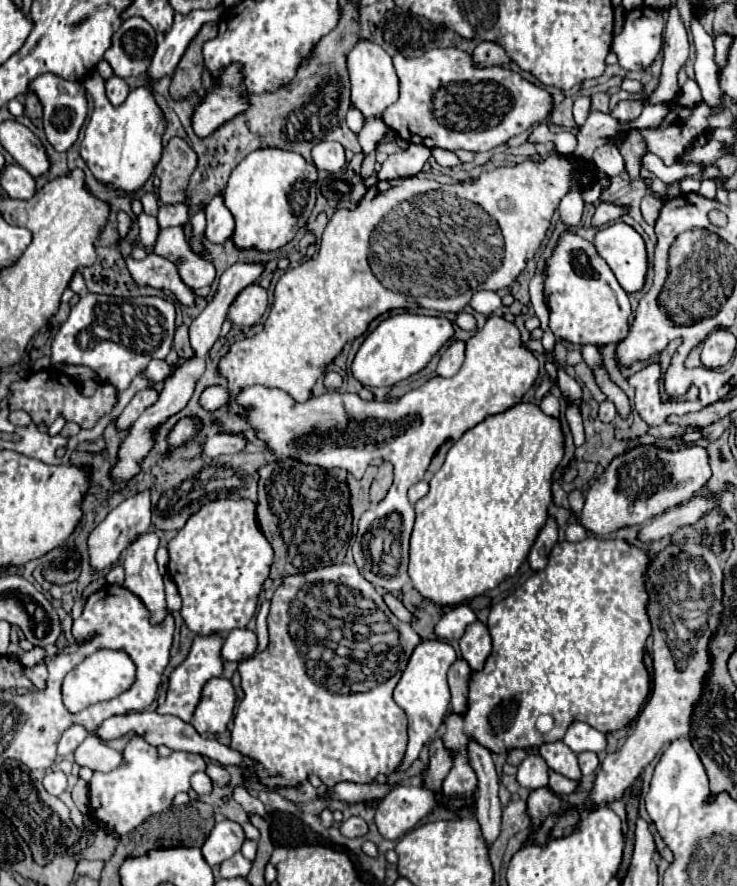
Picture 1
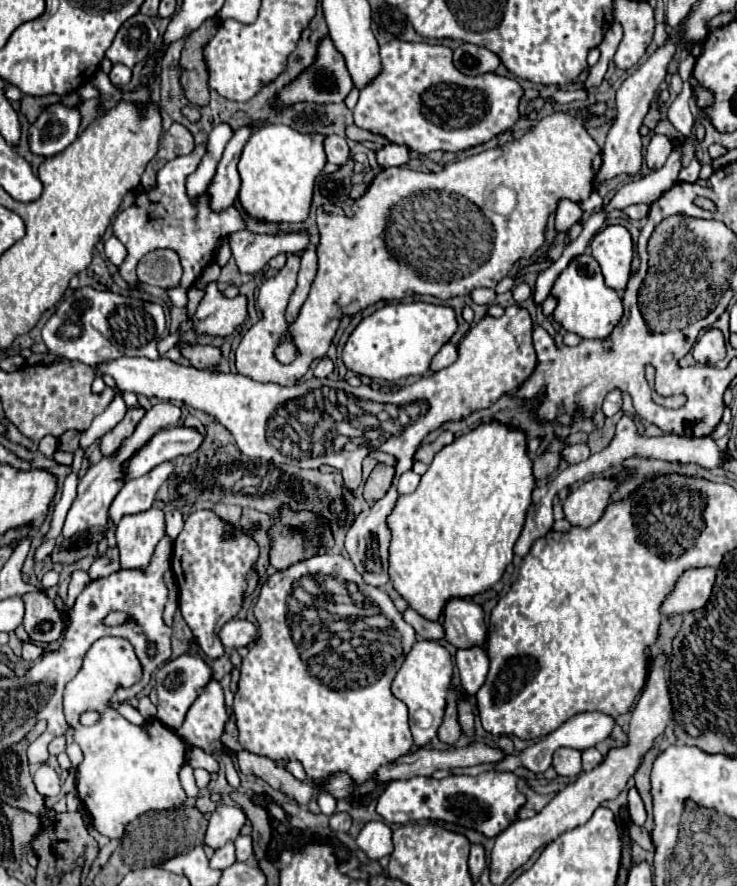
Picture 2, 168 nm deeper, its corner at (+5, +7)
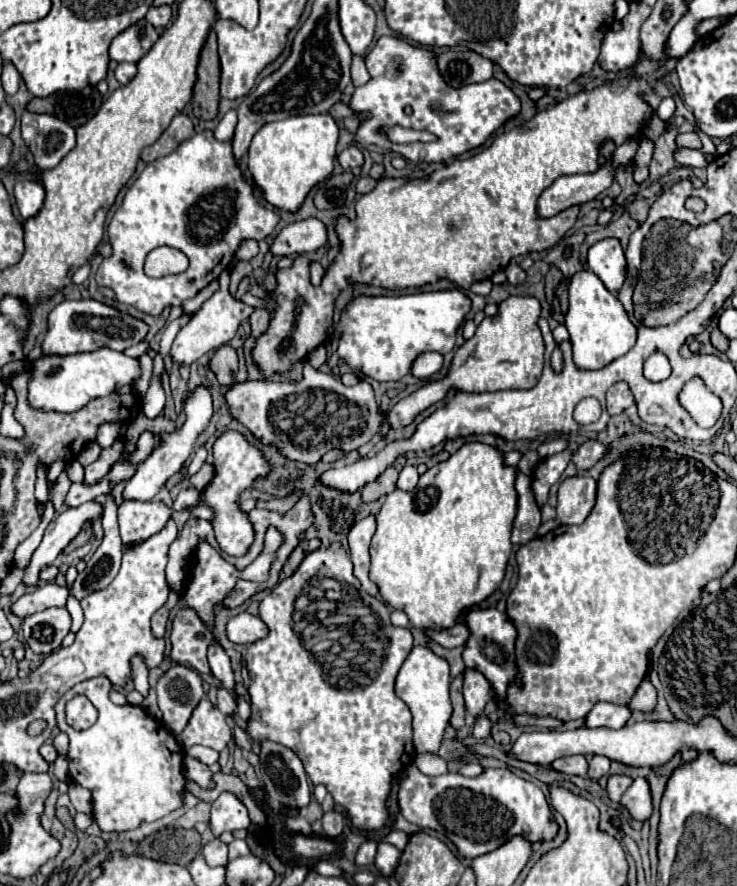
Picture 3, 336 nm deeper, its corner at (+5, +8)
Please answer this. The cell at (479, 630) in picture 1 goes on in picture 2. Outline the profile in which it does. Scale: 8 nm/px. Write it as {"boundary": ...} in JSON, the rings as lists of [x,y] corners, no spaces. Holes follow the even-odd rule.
{"boundary":[[[471,648],[471,650],[459,650],[455,656],[455,664],[459,668],[461,686],[465,692],[473,698],[477,690],[485,684],[485,676],[489,670],[489,658],[483,648]]]}

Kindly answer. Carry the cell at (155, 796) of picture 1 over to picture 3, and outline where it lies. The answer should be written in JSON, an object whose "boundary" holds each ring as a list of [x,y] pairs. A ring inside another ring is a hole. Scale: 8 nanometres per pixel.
{"boundary":[[[93,677],[71,687],[57,703],[57,727],[69,735],[69,777],[93,795],[93,819],[103,833],[121,833],[137,829],[141,823],[157,821],[167,813],[183,807],[185,775],[183,749],[175,737],[151,719],[143,707],[119,707],[109,699],[111,681],[107,677]],[[75,695],[93,699],[99,707],[99,719],[85,731],[75,731],[67,725],[65,705]]]}

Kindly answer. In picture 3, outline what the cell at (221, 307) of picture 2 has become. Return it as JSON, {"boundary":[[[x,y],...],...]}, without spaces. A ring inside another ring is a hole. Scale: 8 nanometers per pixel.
{"boundary":[[[225,269],[223,273],[219,275],[219,289],[201,305],[201,309],[193,315],[193,319],[177,333],[175,341],[173,341],[173,347],[171,347],[171,357],[173,361],[177,361],[179,365],[187,363],[191,365],[193,361],[197,361],[201,355],[221,347],[221,345],[227,345],[235,333],[237,333],[237,327],[241,325],[243,319],[247,319],[253,311],[253,307],[241,303],[239,299],[235,299],[229,292],[230,275],[228,269]]]}

